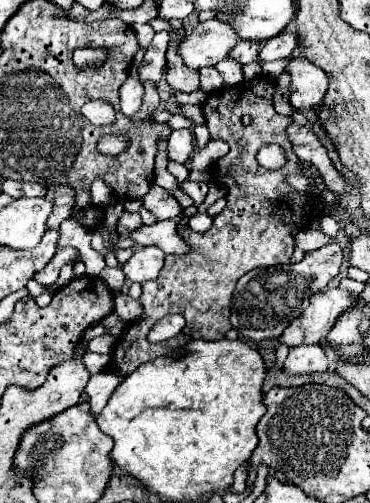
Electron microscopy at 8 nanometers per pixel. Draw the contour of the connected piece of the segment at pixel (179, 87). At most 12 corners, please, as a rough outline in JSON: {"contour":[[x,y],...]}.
{"contour":[[170,41],[166,81],[176,91],[200,89],[198,71],[178,55],[180,41]]}

